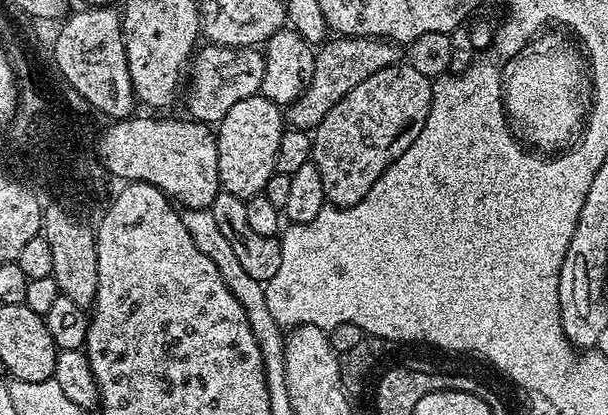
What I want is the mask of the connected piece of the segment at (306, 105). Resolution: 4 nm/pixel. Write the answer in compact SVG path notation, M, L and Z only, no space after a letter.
M343 36L333 37L325 41L316 50L314 60L314 76L310 76L310 84L286 108L286 122L291 129L315 131L318 124L350 92L350 88L358 88L362 80L374 76L374 72L382 72L382 68L390 68L401 61L402 50L397 43L389 42L387 38L345 38Z

